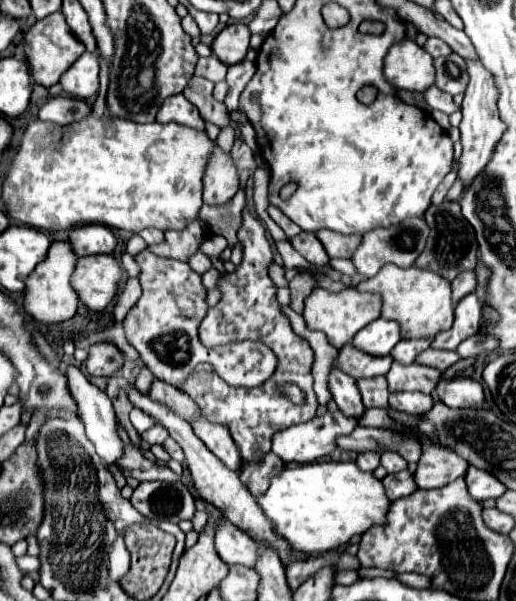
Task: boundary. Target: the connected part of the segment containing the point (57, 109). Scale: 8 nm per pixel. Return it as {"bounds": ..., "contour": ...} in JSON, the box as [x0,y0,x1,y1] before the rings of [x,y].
{"bounds":[39,97,91,125],"contour":[[[51,97],[39,111],[39,119],[41,121],[53,121],[59,125],[69,125],[73,121],[81,121],[91,113],[91,107],[81,101],[81,99],[73,99],[73,97]]]}

